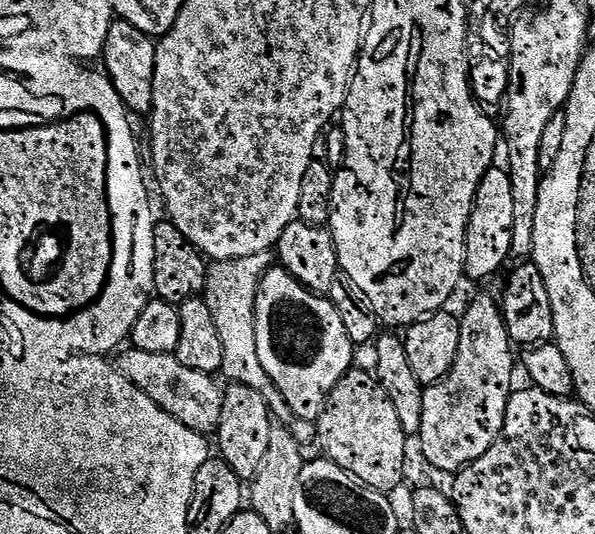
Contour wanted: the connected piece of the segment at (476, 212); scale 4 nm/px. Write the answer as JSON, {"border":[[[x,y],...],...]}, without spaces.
{"border":[[[493,166],[482,178],[482,182],[476,191],[476,200],[472,203],[472,213],[468,219],[468,233],[466,234],[466,246],[464,247],[464,274],[470,281],[484,280],[492,276],[512,256],[512,239],[514,238],[514,186],[507,171],[503,167]]]}

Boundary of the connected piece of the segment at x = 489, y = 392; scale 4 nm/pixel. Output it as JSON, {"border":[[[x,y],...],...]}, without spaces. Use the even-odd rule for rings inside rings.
{"border":[[[476,296],[459,317],[458,354],[445,379],[424,389],[422,426],[418,443],[424,456],[440,472],[455,474],[473,464],[500,437],[506,406],[514,391],[512,351],[514,345],[504,325],[501,305],[492,296]]]}

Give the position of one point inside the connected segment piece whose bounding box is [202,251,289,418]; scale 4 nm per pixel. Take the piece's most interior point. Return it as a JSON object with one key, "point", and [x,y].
{"point":[231,289]}

